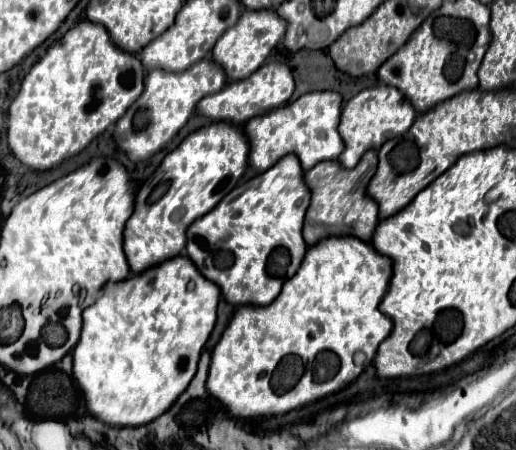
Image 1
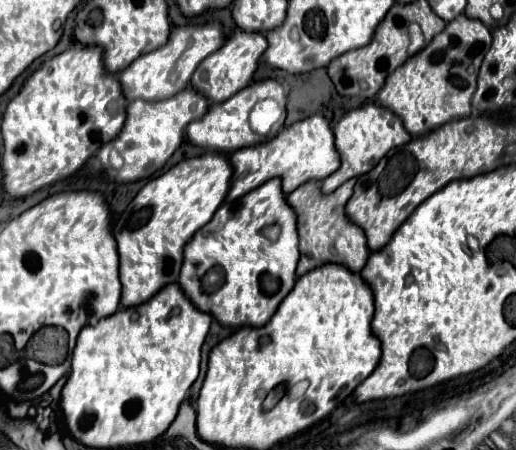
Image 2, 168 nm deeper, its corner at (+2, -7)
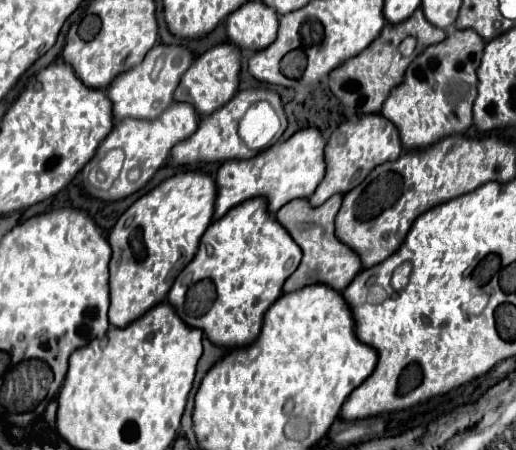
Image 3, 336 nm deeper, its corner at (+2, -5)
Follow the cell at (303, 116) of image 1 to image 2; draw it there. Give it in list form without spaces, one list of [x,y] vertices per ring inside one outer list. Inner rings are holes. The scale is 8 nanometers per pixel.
[[[313,114],[287,128],[281,128],[275,138],[261,142],[253,148],[241,148],[237,152],[231,152],[229,162],[233,166],[233,178],[231,178],[231,190],[227,194],[227,200],[241,198],[249,190],[261,186],[263,182],[275,176],[283,178],[283,192],[289,194],[301,182],[313,178],[315,180],[327,178],[341,164],[339,152],[333,144],[333,130],[329,126],[329,120],[323,114]]]

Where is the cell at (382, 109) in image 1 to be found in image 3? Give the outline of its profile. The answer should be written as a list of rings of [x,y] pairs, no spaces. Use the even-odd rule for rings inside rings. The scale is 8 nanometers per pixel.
[[[367,114],[357,120],[339,124],[325,144],[327,172],[317,190],[309,196],[309,202],[313,202],[311,206],[321,206],[333,194],[347,194],[349,190],[359,186],[375,166],[395,160],[401,152],[403,148],[399,142],[397,128],[381,114]]]

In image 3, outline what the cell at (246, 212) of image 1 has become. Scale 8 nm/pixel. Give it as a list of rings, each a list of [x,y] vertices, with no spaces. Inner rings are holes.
[[[251,198],[207,228],[195,258],[177,276],[167,300],[187,326],[199,328],[213,344],[229,350],[249,346],[257,340],[265,312],[281,296],[285,280],[297,270],[299,262],[301,248],[277,226],[275,216],[267,212],[267,202],[263,198]],[[201,280],[215,284],[215,302],[207,314],[195,318],[185,314],[183,302],[189,286]]]

